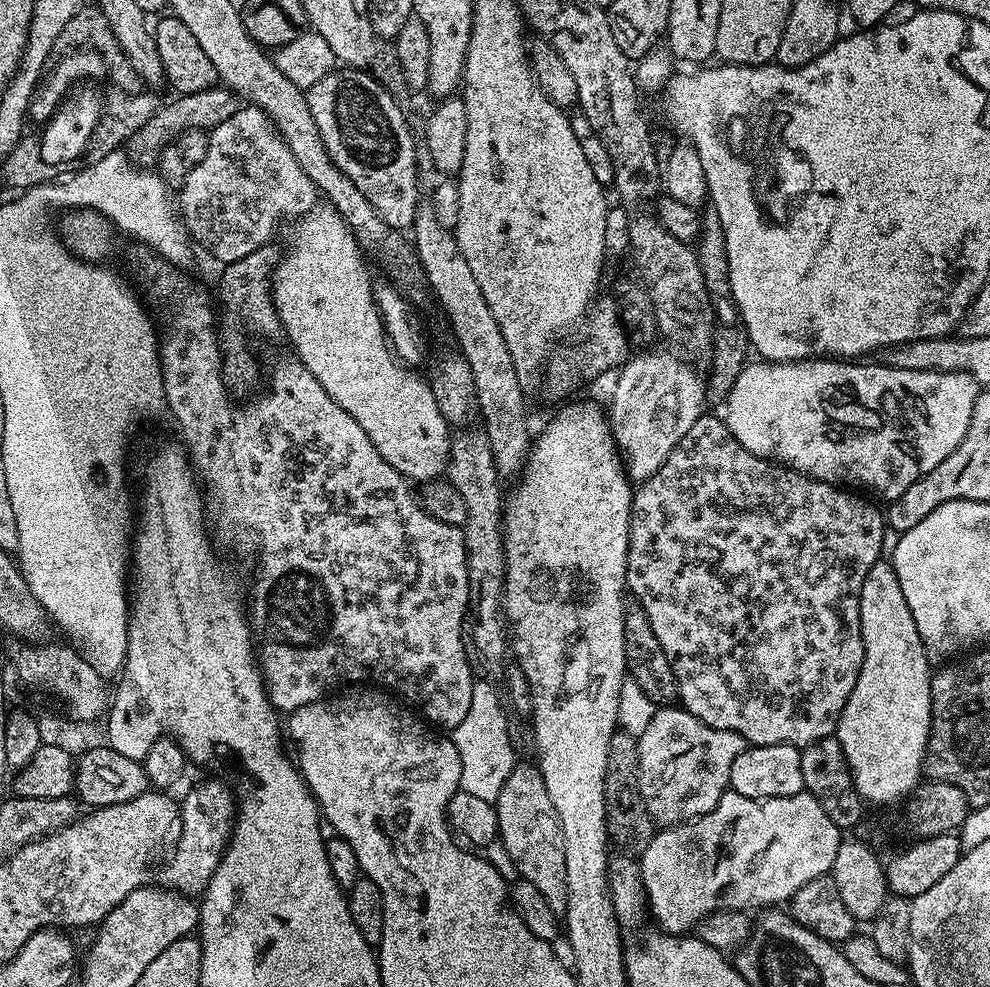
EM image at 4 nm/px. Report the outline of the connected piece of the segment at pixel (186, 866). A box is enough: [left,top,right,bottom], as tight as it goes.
[159,778,234,898]

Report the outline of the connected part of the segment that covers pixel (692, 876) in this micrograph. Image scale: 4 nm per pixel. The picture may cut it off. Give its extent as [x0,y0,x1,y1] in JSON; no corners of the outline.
[639,791,842,934]

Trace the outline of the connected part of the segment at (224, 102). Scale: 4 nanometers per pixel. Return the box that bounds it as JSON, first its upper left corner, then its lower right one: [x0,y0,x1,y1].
[126,86,242,166]

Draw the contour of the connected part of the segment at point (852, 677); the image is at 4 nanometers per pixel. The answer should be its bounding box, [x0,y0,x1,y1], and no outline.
[626,414,886,749]

